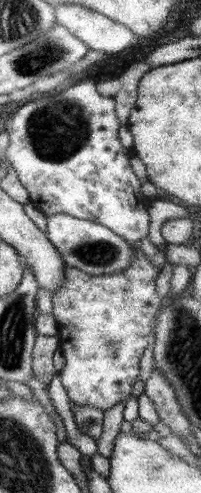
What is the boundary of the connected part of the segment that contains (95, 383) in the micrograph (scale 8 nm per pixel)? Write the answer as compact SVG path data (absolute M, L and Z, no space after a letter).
M138 242L132 245L134 259L131 266L118 273L94 277L65 266L61 288L51 296L51 314L58 328L58 348L64 358L64 366L58 376L69 404L92 406L105 411L125 401L130 396L133 382L139 377L140 356L148 346L152 318L161 308L162 299L158 298L154 290L158 272L144 257L138 245Z

